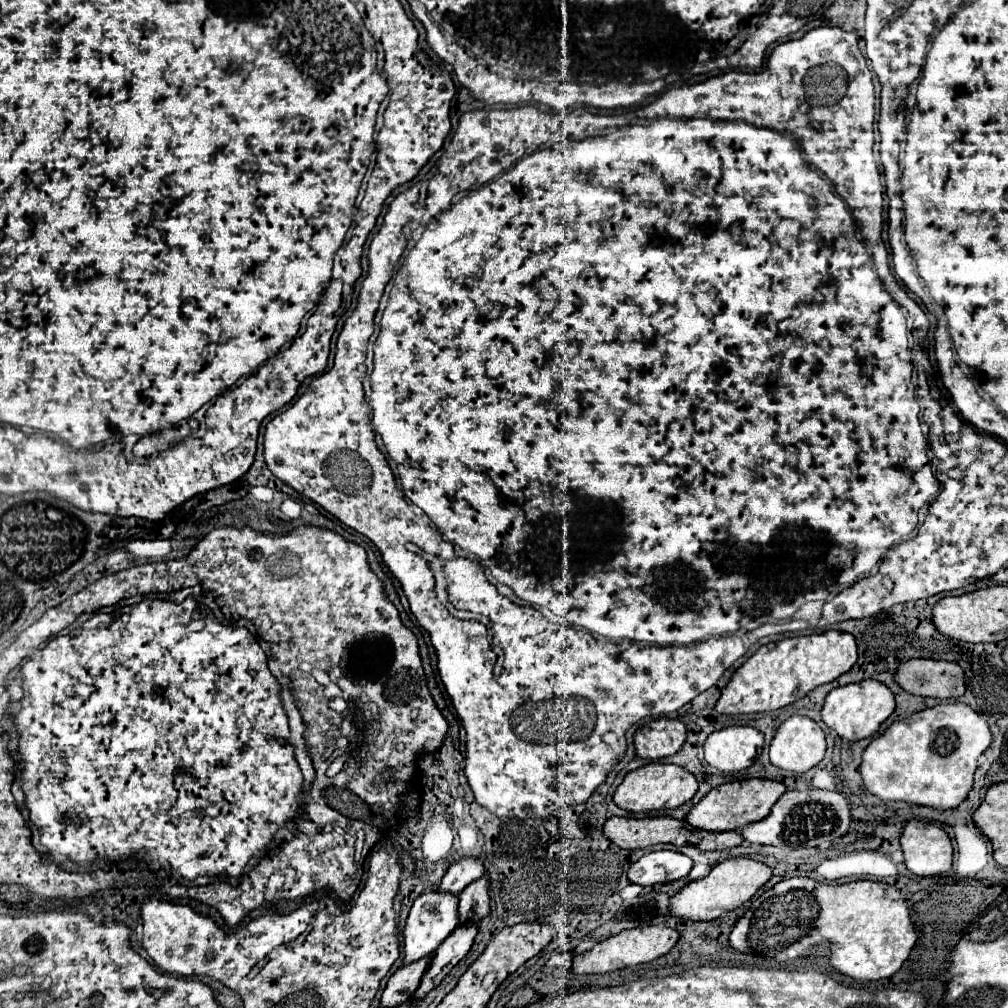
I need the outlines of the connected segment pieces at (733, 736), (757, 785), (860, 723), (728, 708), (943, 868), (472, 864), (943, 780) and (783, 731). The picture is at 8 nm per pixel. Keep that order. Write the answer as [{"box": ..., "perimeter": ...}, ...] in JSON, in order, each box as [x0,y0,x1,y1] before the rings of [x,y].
[{"box":[705,726,763,772],"perimeter":[[[729,726],[713,732],[705,744],[705,760],[719,772],[739,772],[749,768],[763,748],[763,734],[751,726]]]},{"box":[685,780,785,832],"perimeter":[[[741,780],[741,782],[729,782],[713,788],[699,804],[691,808],[691,812],[685,816],[685,822],[693,828],[707,830],[707,832],[729,832],[729,830],[743,830],[751,822],[759,822],[767,818],[773,804],[781,798],[785,792],[783,782],[775,780]]]},{"box":[821,680,895,742],"perimeter":[[[863,680],[863,682],[833,688],[825,698],[821,716],[823,716],[823,722],[831,730],[835,730],[841,738],[857,742],[873,736],[879,730],[881,722],[885,722],[893,714],[893,710],[895,710],[895,700],[891,690],[879,680]]]},{"box":[715,630,857,714],"perimeter":[[[827,630],[823,634],[809,634],[801,638],[785,638],[773,644],[761,646],[721,690],[721,698],[715,706],[721,714],[751,714],[777,710],[803,698],[813,688],[837,680],[849,672],[857,662],[855,638],[847,632]]]},{"box":[901,820,951,876],"perimeter":[[[909,820],[903,828],[901,848],[905,866],[915,876],[937,876],[951,870],[951,838],[933,822]]]},{"box":[439,858,485,896],"perimeter":[[[463,858],[463,860],[459,860],[459,862],[449,866],[447,874],[441,880],[439,892],[447,892],[447,894],[453,894],[453,896],[459,896],[467,888],[467,884],[471,884],[477,878],[481,878],[481,874],[485,874],[485,868],[483,868],[481,860]]]},{"box":[861,702,989,810],"perimeter":[[[961,702],[937,704],[907,720],[893,722],[881,736],[873,738],[863,752],[861,776],[865,788],[885,802],[903,800],[939,810],[957,808],[967,798],[977,758],[989,744],[989,724],[973,708]]]},{"box":[769,716,825,772],"perimeter":[[[807,716],[787,718],[775,732],[769,758],[771,764],[791,772],[807,772],[825,756],[825,732]]]}]

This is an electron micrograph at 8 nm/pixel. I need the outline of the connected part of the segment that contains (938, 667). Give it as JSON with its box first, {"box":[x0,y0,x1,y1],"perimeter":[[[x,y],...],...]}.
{"box":[895,660,965,698],"perimeter":[[[909,660],[895,672],[895,682],[915,696],[959,698],[965,692],[965,674],[957,662],[943,660]]]}

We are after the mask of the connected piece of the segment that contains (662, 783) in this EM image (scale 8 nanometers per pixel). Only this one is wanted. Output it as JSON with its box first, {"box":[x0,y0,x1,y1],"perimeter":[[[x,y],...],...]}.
{"box":[615,764,697,812],"perimeter":[[[647,764],[641,766],[625,776],[625,780],[615,790],[615,804],[629,812],[649,812],[649,810],[663,810],[663,808],[679,808],[689,802],[697,792],[697,780],[691,772],[675,764]]]}

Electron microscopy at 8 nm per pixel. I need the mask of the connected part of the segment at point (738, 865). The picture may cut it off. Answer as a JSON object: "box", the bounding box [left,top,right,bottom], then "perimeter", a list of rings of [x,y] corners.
{"box":[671,858,773,920],"perimeter":[[[729,858],[717,864],[705,878],[689,882],[671,898],[671,914],[685,920],[715,920],[743,906],[773,876],[773,868],[749,858]]]}

